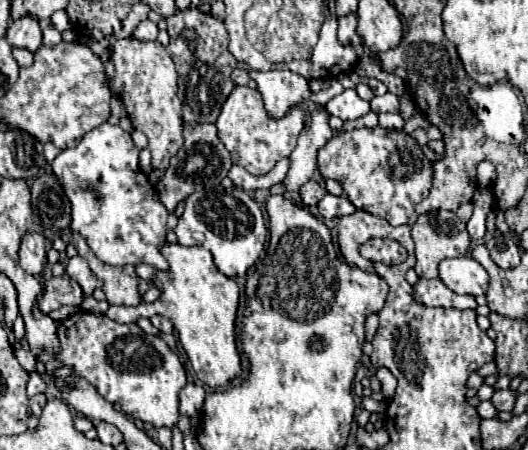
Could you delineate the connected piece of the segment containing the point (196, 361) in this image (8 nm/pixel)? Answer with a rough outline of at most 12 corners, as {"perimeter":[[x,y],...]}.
{"perimeter":[[164,243],[160,297],[110,307],[134,323],[166,315],[200,381],[240,373],[238,285],[210,251]]}

